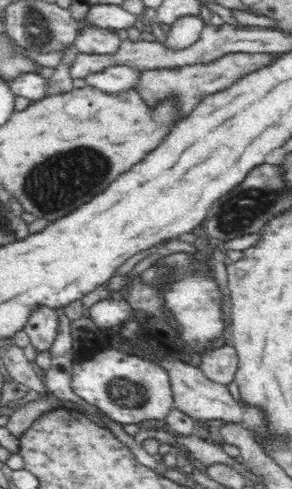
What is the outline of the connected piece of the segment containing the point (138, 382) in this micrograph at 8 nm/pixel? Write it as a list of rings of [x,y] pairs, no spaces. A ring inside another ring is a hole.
[[[104,350],[88,360],[76,364],[70,374],[70,387],[80,398],[104,411],[110,418],[120,424],[139,424],[142,422],[164,421],[170,411],[175,408],[173,403],[171,378],[166,369],[154,362],[146,362],[136,356],[128,356],[118,350]]]

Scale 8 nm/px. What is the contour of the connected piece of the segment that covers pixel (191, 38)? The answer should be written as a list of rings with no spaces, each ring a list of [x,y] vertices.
[[[199,14],[180,17],[170,25],[170,30],[165,33],[166,40],[161,44],[168,50],[188,49],[200,40],[200,34],[206,25]]]

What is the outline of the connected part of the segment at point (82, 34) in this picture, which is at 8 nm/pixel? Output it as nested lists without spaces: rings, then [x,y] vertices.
[[[84,26],[76,35],[74,44],[81,54],[111,55],[120,48],[121,39],[114,31],[98,26]]]

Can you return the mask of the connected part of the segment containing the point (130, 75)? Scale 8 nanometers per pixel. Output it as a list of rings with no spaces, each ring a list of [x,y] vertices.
[[[108,66],[85,77],[88,85],[96,87],[108,94],[119,93],[135,88],[137,81],[143,78],[144,70],[136,67]]]

